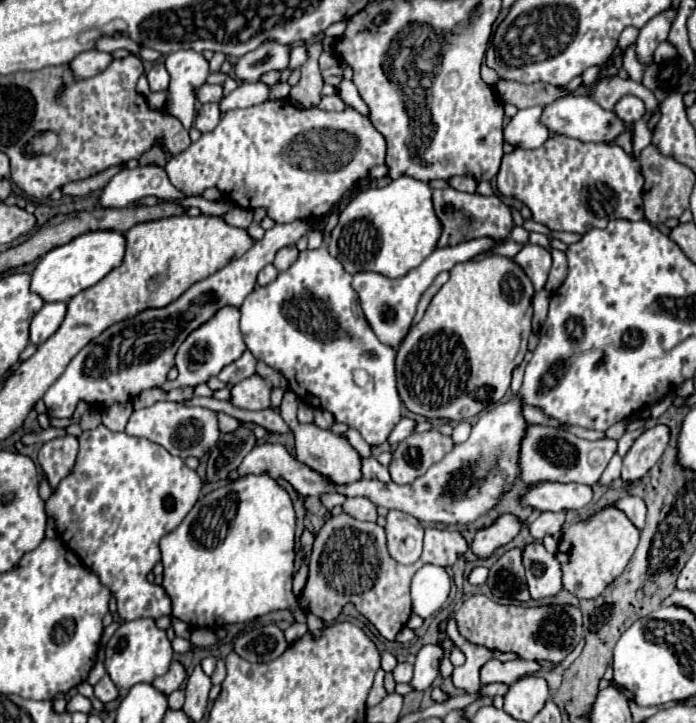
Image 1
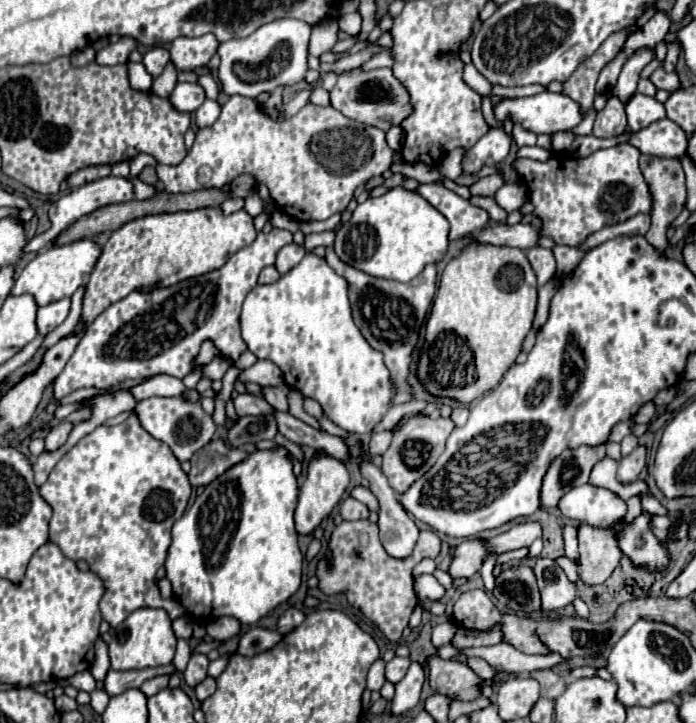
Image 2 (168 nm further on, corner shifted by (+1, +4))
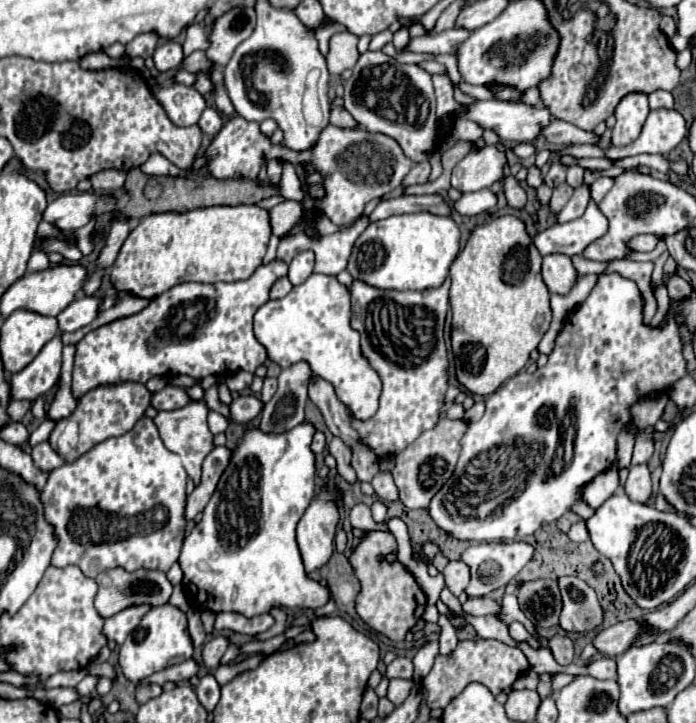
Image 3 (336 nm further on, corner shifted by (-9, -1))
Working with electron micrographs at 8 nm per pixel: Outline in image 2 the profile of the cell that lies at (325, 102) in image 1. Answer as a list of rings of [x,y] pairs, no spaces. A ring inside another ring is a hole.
[[[388,67],[368,73],[360,69],[340,73],[336,87],[330,91],[330,105],[354,121],[360,121],[364,125],[376,125],[384,131],[390,125],[400,125],[412,111],[406,89],[400,85],[400,81],[392,75],[392,69]]]

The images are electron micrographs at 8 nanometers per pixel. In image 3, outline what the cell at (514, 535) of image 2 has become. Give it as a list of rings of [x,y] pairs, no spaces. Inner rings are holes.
[[[482,542],[466,548],[460,554],[460,560],[470,566],[470,584],[466,588],[470,598],[488,596],[492,590],[506,586],[532,558],[534,548],[526,542]]]

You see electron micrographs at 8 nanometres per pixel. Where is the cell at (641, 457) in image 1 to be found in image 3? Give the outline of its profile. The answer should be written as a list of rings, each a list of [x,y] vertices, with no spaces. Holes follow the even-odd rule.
[[[638,464],[630,468],[628,480],[624,484],[624,492],[628,494],[630,500],[642,502],[642,504],[652,498],[652,480],[650,480],[650,470],[646,464]]]

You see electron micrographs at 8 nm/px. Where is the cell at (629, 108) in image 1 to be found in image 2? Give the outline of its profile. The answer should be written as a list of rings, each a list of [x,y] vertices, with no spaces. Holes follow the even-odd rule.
[[[634,93],[626,101],[626,115],[628,115],[628,129],[640,131],[640,129],[648,127],[650,123],[666,117],[666,111],[664,111],[664,105],[660,101],[656,101],[654,97]]]

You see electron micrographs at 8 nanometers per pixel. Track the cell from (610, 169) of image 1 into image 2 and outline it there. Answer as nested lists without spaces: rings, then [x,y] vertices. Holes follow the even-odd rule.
[[[622,143],[598,149],[588,157],[576,157],[570,153],[568,159],[564,153],[554,153],[554,159],[550,157],[548,161],[516,159],[514,169],[530,191],[534,217],[542,221],[542,235],[560,245],[578,247],[586,235],[600,231],[606,225],[624,223],[636,213],[650,213],[652,197],[640,173],[638,159],[640,151],[634,145]]]

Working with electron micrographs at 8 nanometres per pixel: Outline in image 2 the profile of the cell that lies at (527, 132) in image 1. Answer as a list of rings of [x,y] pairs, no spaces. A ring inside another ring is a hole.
[[[504,127],[490,129],[472,149],[466,151],[464,157],[464,175],[476,173],[484,165],[498,165],[510,151],[512,135],[504,131]]]

